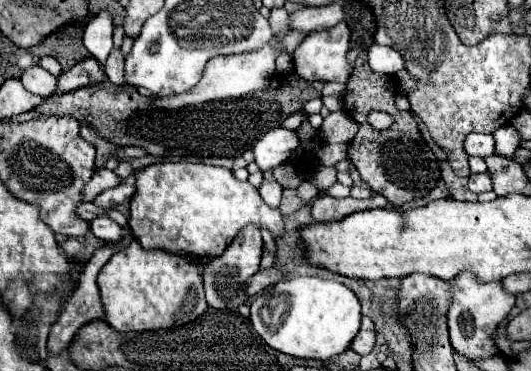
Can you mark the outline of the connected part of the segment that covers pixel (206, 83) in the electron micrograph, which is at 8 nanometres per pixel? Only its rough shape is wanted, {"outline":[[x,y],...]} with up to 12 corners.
{"outline":[[285,49],[209,59],[183,95],[155,99],[159,109],[235,99],[265,91]]}

